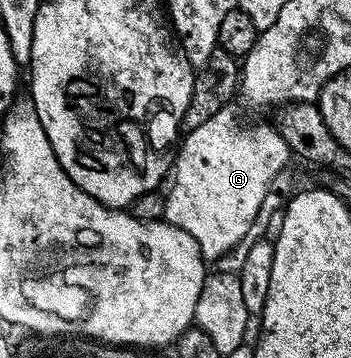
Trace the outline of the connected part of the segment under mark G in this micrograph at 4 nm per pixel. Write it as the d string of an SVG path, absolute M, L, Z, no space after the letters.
M235 107L218 110L214 118L202 122L194 131L187 133L179 145L180 153L174 156L174 175L171 177L172 189L167 189L164 202L163 219L171 227L181 228L198 242L205 261L212 262L224 256L248 231L268 196L272 179L288 164L290 153L286 138L271 125L260 126L256 132L240 124L240 116Z

